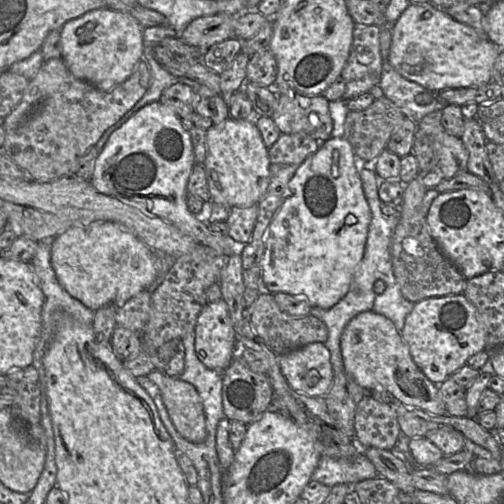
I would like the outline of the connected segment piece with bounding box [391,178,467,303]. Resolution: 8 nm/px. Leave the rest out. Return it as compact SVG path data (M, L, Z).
M417 178L405 184L404 199L400 207L400 221L391 243L393 272L402 295L417 303L430 297L458 295L464 292L467 279L443 254L430 234L427 218L422 214L422 201L426 188Z

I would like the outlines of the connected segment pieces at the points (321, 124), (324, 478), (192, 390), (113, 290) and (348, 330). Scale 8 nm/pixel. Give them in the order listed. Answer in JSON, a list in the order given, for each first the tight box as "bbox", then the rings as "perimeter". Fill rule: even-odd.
[{"bbox":[271,94,333,142],"perimeter":[[[278,94],[277,107],[271,118],[282,134],[306,134],[320,142],[332,137],[333,120],[329,101],[323,94]]]},{"bbox":[311,454,378,488],"perimeter":[[[363,454],[355,459],[321,456],[311,475],[311,480],[333,488],[337,484],[354,485],[362,480],[374,479],[378,476],[373,463]]]},{"bbox":[147,369,207,442],"perimeter":[[[157,369],[151,371],[147,377],[158,386],[177,432],[190,442],[203,442],[207,435],[205,414],[196,388]]]},{"bbox":[51,221,157,309],"perimeter":[[[95,221],[87,226],[73,226],[52,240],[51,262],[62,287],[89,309],[107,305],[122,306],[136,294],[147,290],[157,278],[156,252],[132,232],[112,221]]]},{"bbox":[341,310,447,415],"perimeter":[[[370,310],[352,318],[342,332],[341,354],[344,370],[365,390],[386,390],[403,404],[432,415],[447,415],[438,386],[416,365],[408,345],[387,317]]]}]

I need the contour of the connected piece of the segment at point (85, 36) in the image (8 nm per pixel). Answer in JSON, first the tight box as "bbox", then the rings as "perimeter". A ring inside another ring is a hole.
{"bbox":[61,8,143,91],"perimeter":[[[110,8],[91,10],[61,28],[62,59],[71,74],[102,91],[127,80],[143,58],[143,27],[129,13]]]}

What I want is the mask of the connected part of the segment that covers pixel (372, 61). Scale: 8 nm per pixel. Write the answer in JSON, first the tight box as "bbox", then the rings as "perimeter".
{"bbox":[340,25,382,102],"perimeter":[[[375,25],[355,26],[350,54],[341,73],[346,89],[340,100],[347,102],[379,85],[382,75],[380,31]]]}

